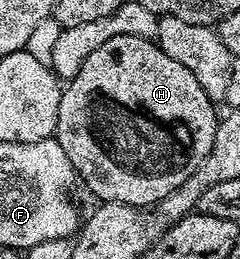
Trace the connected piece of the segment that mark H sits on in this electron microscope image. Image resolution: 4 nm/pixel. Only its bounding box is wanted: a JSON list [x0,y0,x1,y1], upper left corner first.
[55,35,219,209]

